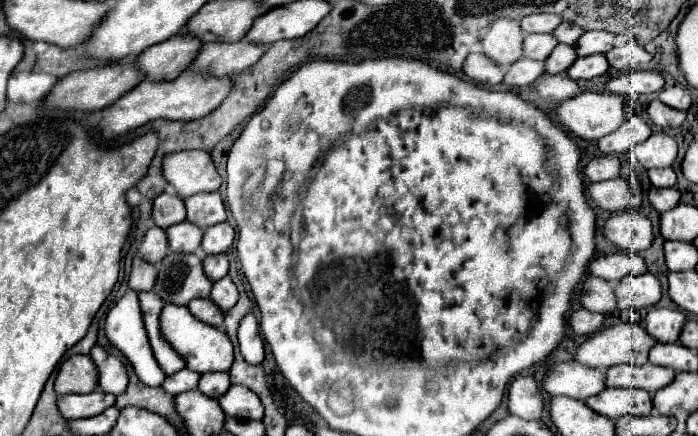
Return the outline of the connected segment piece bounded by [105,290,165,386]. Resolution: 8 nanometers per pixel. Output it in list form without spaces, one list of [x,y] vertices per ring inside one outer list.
[[[127,290],[127,294],[111,308],[111,312],[107,314],[107,322],[105,322],[105,334],[109,338],[109,342],[113,346],[117,346],[133,364],[135,374],[139,376],[139,380],[147,386],[161,386],[165,380],[165,372],[161,372],[161,366],[157,364],[157,360],[153,360],[153,350],[149,348],[149,340],[145,336],[145,326],[141,324],[141,308],[137,304],[137,292]]]

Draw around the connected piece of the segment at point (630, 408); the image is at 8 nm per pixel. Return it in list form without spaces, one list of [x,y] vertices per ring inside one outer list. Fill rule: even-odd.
[[[607,388],[597,396],[587,398],[589,408],[599,412],[653,412],[649,392],[637,388]]]

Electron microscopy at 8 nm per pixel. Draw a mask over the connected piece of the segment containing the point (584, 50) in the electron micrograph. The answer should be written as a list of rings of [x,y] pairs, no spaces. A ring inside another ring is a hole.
[[[591,30],[585,32],[577,42],[575,42],[575,50],[579,56],[591,56],[591,54],[599,54],[599,52],[609,52],[609,48],[615,46],[615,34],[605,32],[605,30]]]

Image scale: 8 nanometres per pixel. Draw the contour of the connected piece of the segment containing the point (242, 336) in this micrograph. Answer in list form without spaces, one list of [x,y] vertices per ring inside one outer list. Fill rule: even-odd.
[[[247,314],[239,324],[239,348],[249,364],[261,364],[265,358],[263,338],[253,314]]]

